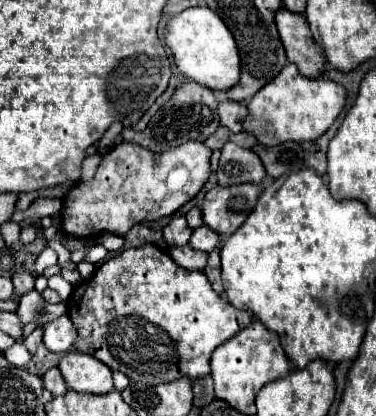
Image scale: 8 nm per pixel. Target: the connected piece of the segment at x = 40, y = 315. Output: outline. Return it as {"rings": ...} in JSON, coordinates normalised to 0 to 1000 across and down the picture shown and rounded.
{"rings":[[[80,700],[59,714],[53,724],[53,738],[43,748],[48,767],[59,781],[74,781],[74,776],[96,776],[101,786],[122,781],[128,772],[160,762],[165,752],[176,752],[176,728],[154,728],[154,733],[133,733],[112,719],[106,704],[96,700]]]}

